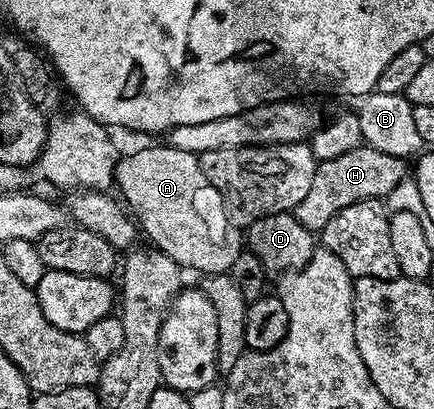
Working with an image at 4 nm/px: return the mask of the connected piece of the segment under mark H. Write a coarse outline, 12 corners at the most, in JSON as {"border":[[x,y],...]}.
{"border":[[360,144],[316,165],[294,216],[312,232],[388,199],[408,159]]}

